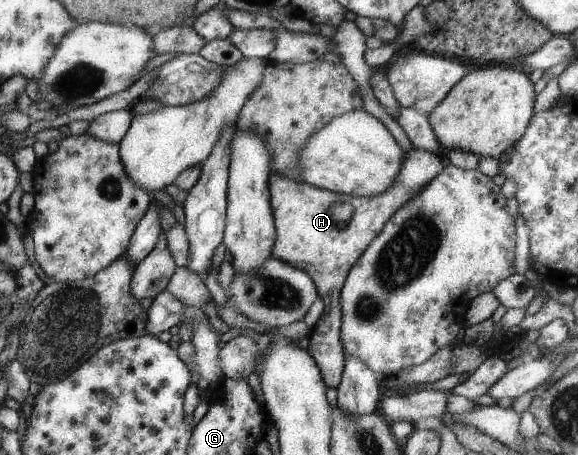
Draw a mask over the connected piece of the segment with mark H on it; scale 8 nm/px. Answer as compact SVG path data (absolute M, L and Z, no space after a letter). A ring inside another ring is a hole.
M413 147L403 156L401 170L393 178L391 186L387 190L383 190L381 194L368 197L334 193L309 186L305 182L287 180L283 176L277 176L274 172L269 173L267 190L269 190L269 208L271 209L275 228L275 244L271 248L271 257L306 272L314 282L318 298L323 301L324 308L309 332L309 342L306 350L307 354L317 364L317 368L321 372L321 378L323 378L323 382L327 388L336 389L339 386L343 367L345 366L343 348L341 348L341 342L339 342L339 326L341 326L339 295L349 268L359 258L359 255L363 254L371 239L379 234L379 231L385 226L385 222L393 216L393 213L398 208L401 208L405 202L411 200L416 194L419 194L435 178L435 175L441 172L445 163L440 154L433 154L433 152Z

